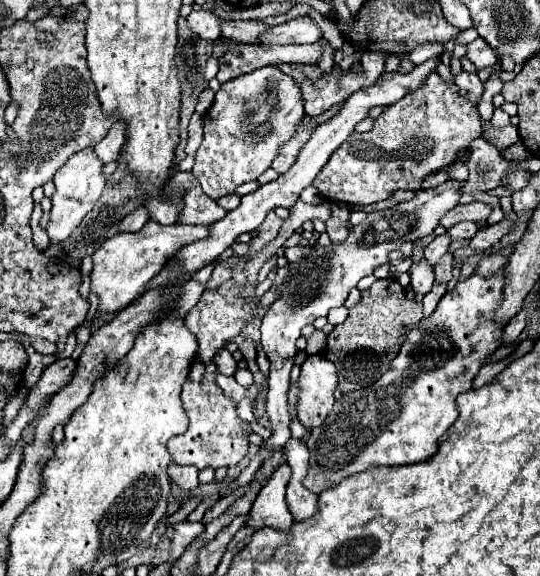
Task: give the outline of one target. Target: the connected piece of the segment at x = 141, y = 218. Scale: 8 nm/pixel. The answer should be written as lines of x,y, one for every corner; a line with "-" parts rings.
135,209
133,213
129,213
121,223
119,223
119,231
127,231
127,233
137,233
143,229
143,225
149,221
149,215
145,209

